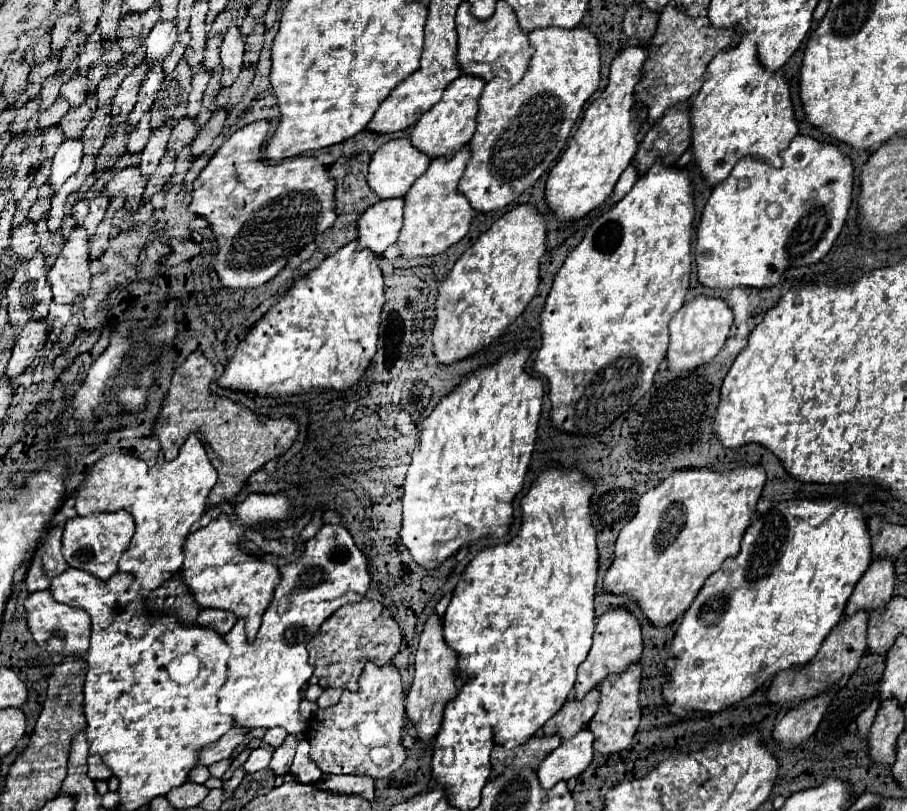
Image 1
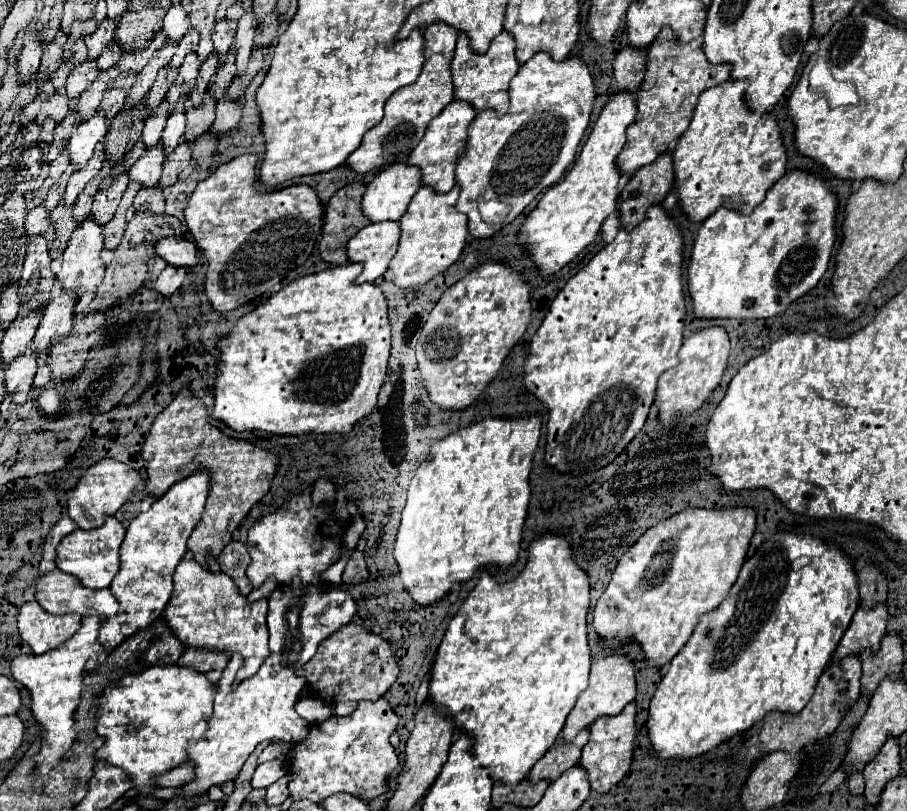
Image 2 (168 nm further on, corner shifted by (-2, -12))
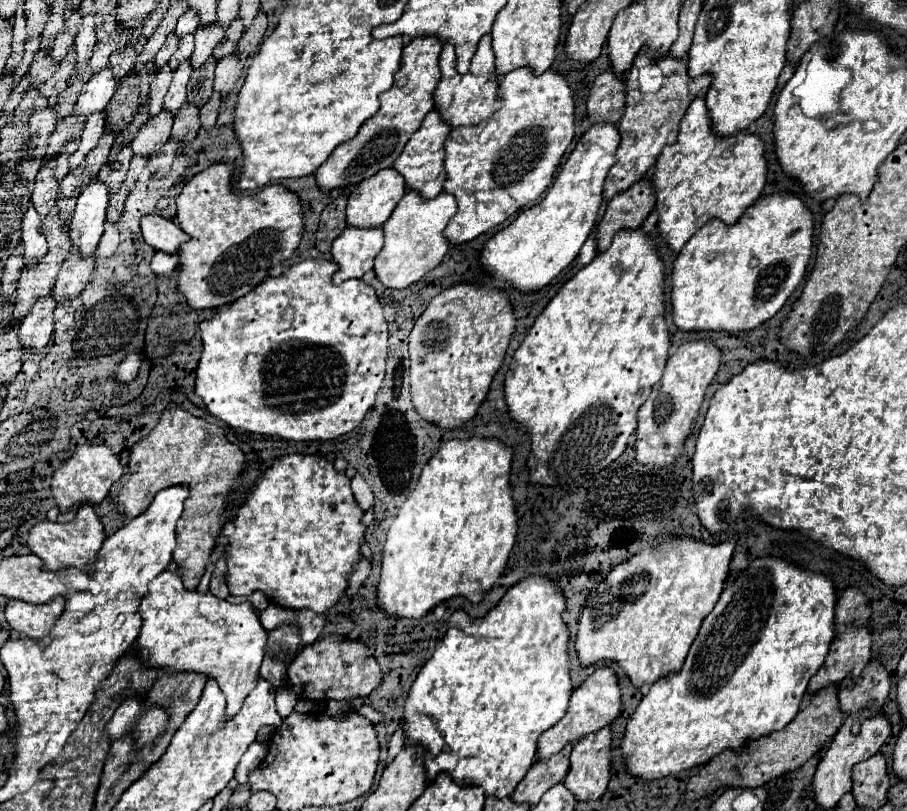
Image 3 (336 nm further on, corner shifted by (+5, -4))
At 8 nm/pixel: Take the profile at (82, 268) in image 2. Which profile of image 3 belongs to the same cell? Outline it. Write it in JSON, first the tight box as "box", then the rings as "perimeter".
{"box":[68,180,108,254],"perimeter":[[[92,180],[78,196],[76,210],[68,224],[72,246],[80,254],[92,254],[104,232],[104,218],[108,206],[108,188],[100,180]]]}

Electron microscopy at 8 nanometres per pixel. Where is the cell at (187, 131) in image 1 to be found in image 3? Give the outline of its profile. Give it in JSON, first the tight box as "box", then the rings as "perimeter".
{"box":[186,56,216,106],"perimeter":[[[210,56],[210,60],[206,60],[198,70],[192,72],[190,82],[186,86],[186,94],[188,94],[190,104],[202,106],[204,102],[210,100],[212,80],[214,80],[214,66],[216,66],[216,58]]]}

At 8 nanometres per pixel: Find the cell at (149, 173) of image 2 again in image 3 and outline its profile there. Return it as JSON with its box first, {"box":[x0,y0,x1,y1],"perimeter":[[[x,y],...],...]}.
{"box":[130,112,172,154],"perimeter":[[[160,112],[158,116],[150,118],[140,132],[136,134],[136,138],[132,140],[130,148],[134,154],[156,154],[170,138],[170,130],[172,130],[172,114],[168,112]]]}

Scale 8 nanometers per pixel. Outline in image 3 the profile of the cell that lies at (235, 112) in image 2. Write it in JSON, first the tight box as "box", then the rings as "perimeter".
{"box":[214,54,242,98],"perimeter":[[[230,54],[230,56],[222,58],[222,60],[216,64],[214,92],[220,92],[222,98],[226,98],[226,96],[234,90],[240,74],[242,74],[242,64],[240,64],[238,54]]]}

